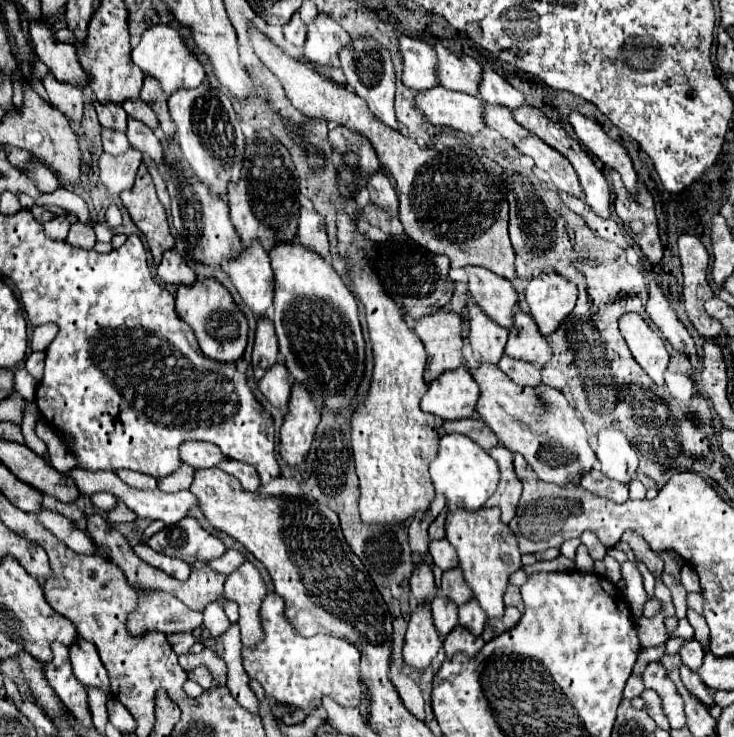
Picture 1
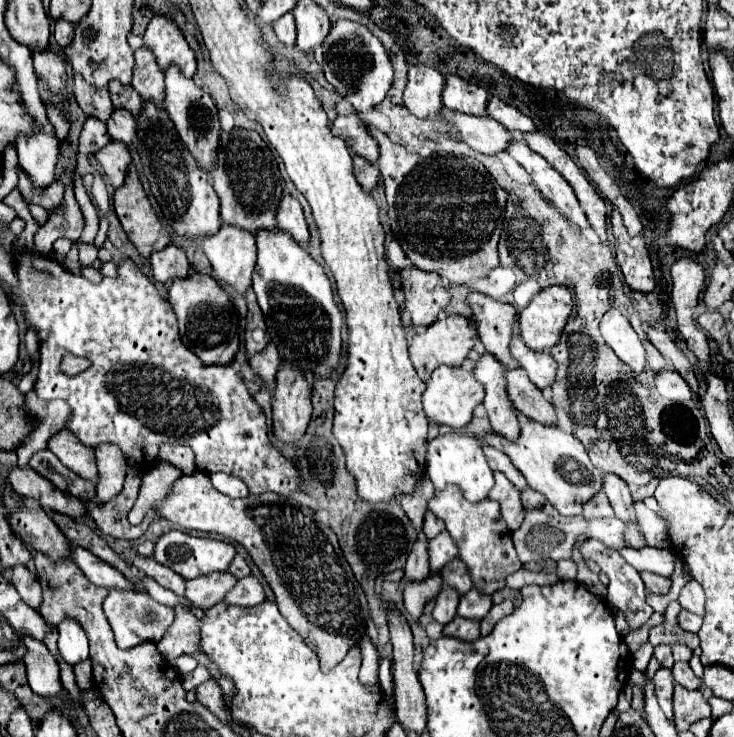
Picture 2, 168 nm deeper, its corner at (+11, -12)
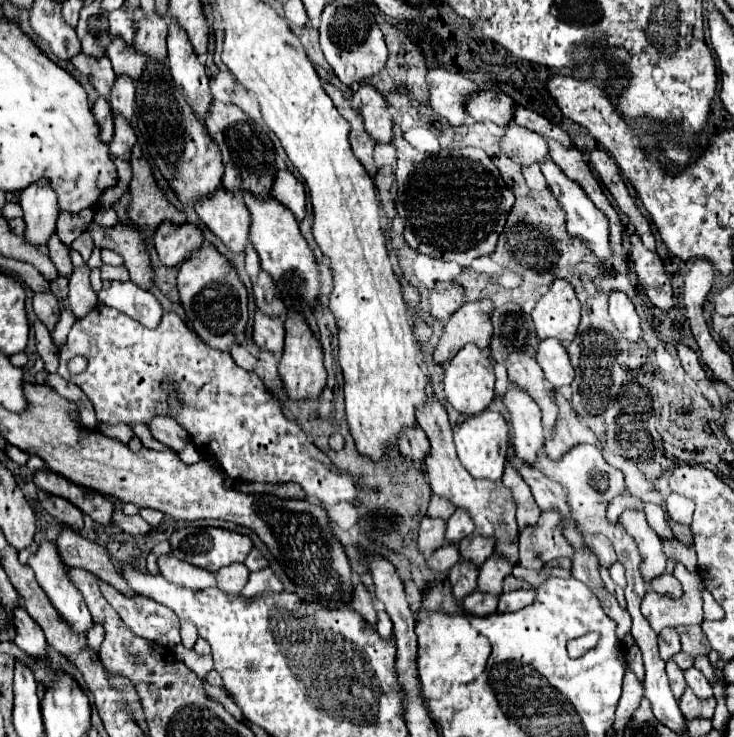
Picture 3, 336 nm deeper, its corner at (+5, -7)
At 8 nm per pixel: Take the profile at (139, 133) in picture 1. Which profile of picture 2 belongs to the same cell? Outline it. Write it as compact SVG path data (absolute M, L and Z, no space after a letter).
M114 108L114 112L108 118L106 126L108 126L110 138L120 140L126 146L132 144L132 138L136 134L136 120L134 120L134 116L130 112L124 112L124 108Z

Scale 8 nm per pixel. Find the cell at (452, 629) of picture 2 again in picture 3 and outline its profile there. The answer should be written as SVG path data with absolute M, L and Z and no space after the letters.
M480 591L470 593L464 601L462 601L462 609L470 615L492 615L496 611L498 599L494 599L492 595L482 595Z

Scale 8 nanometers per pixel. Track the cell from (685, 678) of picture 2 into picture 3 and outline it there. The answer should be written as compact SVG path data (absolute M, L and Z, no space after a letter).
M696 667L686 669L686 671L684 671L684 677L686 677L686 681L688 681L688 687L690 687L698 697L702 697L702 699L712 697L712 687L710 687L708 679L706 679Z

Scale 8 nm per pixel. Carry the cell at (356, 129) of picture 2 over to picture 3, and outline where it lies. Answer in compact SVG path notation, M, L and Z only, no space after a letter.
M362 83L352 95L352 107L364 117L364 127L376 143L390 143L392 117L384 97L372 87Z

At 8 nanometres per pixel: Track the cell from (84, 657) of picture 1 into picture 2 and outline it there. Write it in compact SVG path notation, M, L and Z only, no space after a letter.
M68 616L58 624L58 650L70 666L88 658L86 632L84 628L76 626L74 620Z

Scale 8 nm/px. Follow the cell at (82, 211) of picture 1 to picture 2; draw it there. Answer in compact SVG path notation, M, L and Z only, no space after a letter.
M78 244L80 248L80 264L84 268L90 268L98 256L98 248L94 244Z

